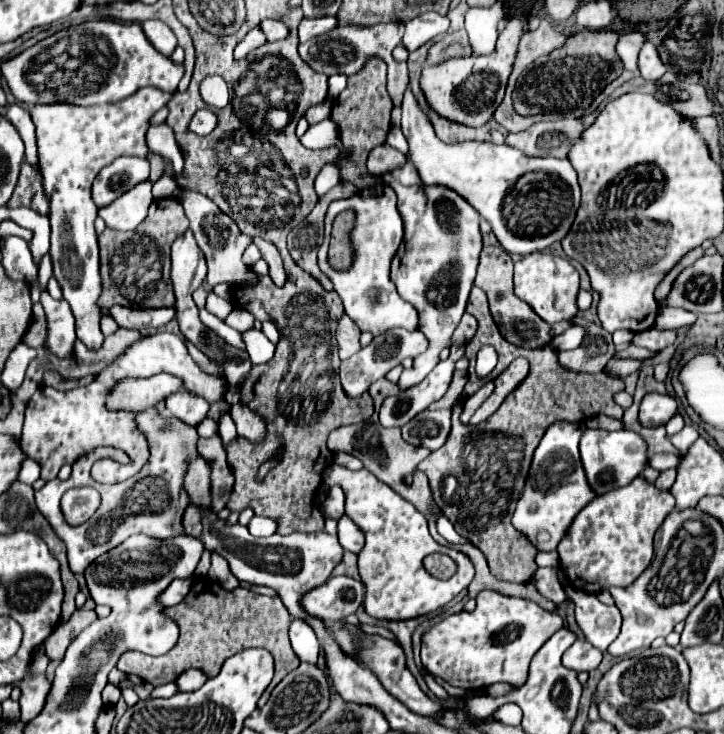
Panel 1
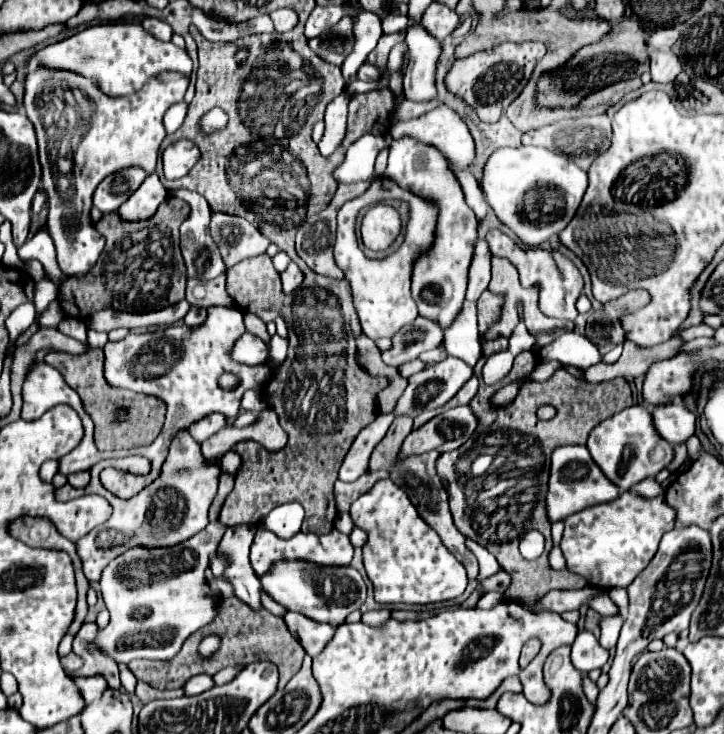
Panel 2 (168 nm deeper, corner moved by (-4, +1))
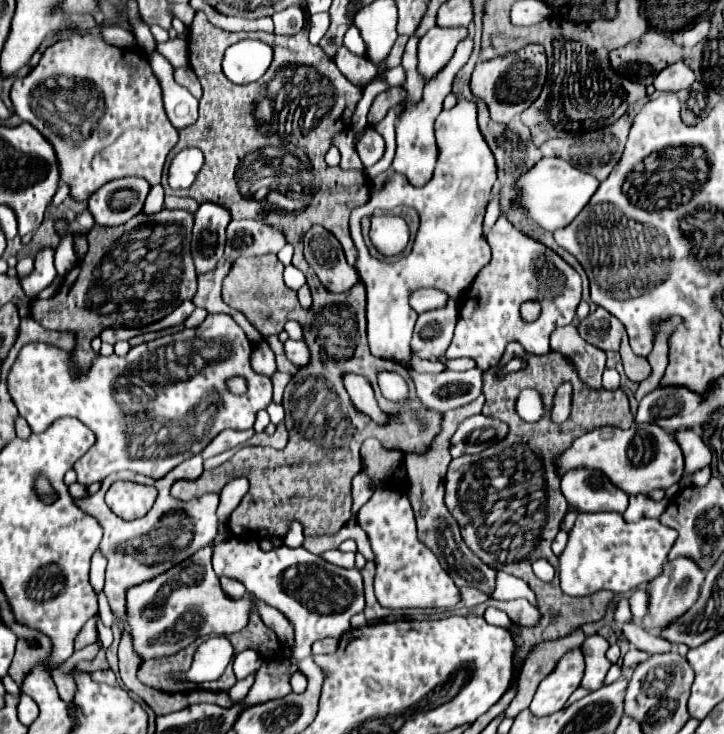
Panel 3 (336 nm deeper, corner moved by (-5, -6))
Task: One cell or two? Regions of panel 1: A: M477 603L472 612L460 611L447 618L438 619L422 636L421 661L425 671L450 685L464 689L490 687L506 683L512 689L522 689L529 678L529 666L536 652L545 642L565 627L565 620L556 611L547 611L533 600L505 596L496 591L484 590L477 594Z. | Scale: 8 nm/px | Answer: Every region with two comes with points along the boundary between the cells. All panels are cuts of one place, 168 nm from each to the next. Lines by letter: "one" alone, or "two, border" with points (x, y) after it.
A: one

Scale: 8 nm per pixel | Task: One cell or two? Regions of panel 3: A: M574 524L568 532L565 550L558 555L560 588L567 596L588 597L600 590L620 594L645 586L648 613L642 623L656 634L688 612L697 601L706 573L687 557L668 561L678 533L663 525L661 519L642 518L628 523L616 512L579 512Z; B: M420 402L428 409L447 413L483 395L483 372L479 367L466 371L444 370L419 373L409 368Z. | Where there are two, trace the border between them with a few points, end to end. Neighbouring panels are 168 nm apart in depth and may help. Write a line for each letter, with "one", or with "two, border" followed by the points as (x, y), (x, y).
A: two, border (667, 560), (659, 574), (645, 586)
B: one

